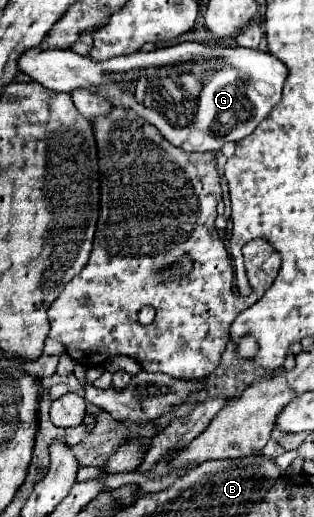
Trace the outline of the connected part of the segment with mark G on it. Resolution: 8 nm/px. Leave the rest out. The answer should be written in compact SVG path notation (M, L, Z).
M196 41L110 61L90 61L70 49L32 47L20 55L18 69L52 91L72 93L80 87L106 97L112 105L126 105L184 151L218 151L222 141L240 141L250 135L278 105L286 81L286 65L270 53L246 47L210 47Z

